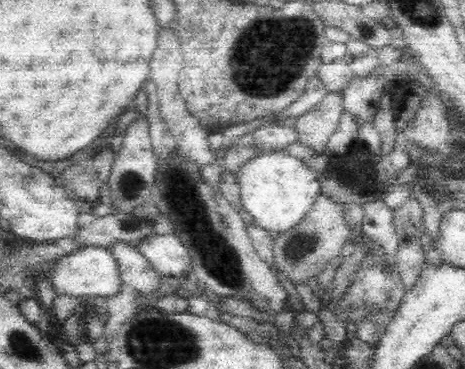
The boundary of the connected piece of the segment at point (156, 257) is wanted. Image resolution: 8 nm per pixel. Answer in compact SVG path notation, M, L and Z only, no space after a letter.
M147 237L138 243L135 249L164 276L179 278L195 274L194 258L178 238Z

